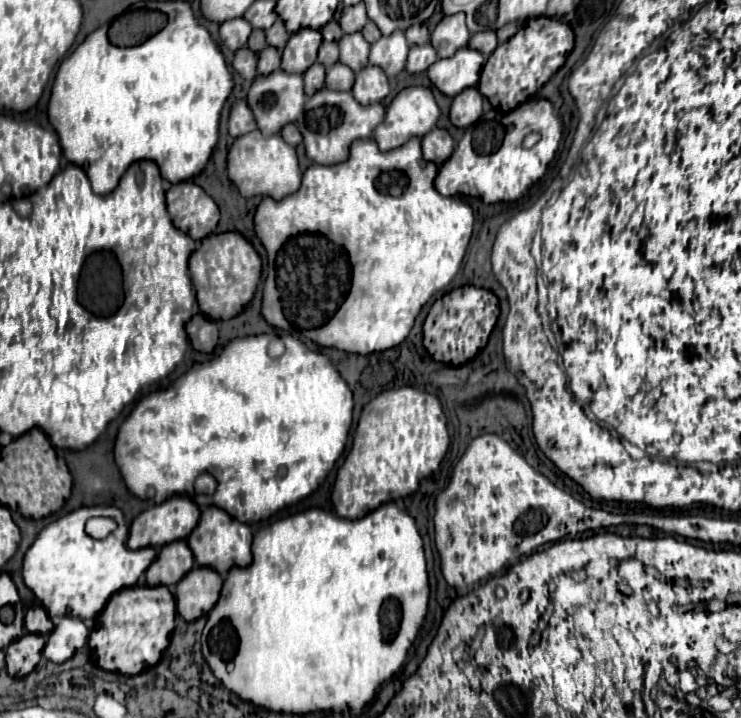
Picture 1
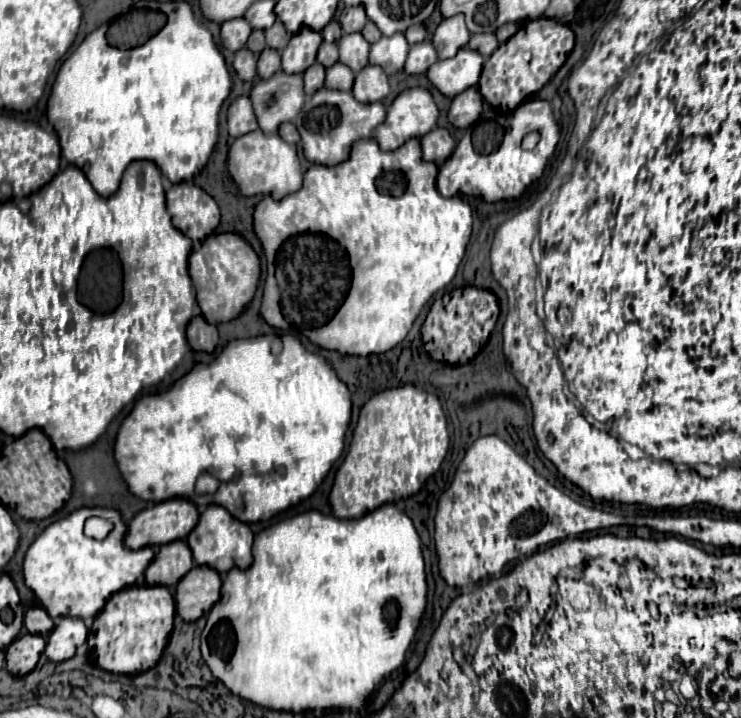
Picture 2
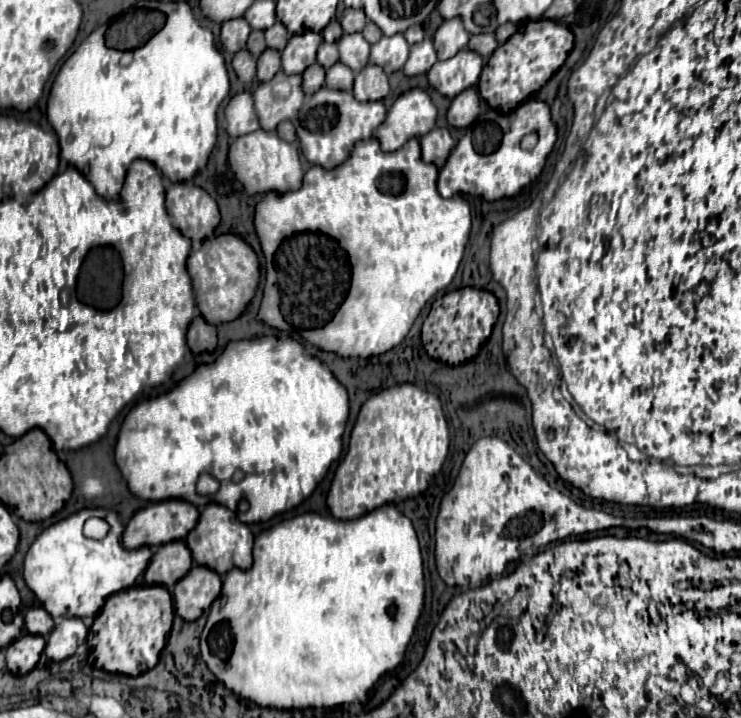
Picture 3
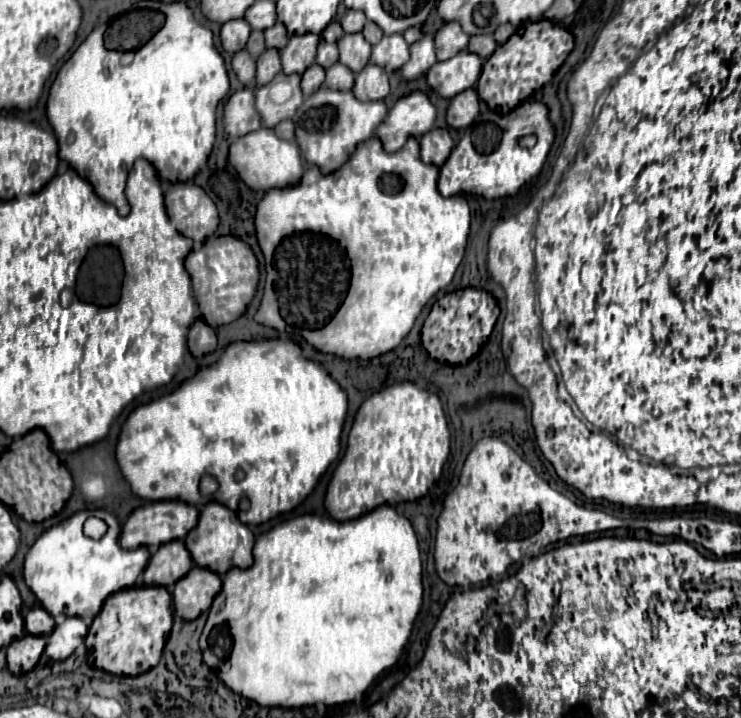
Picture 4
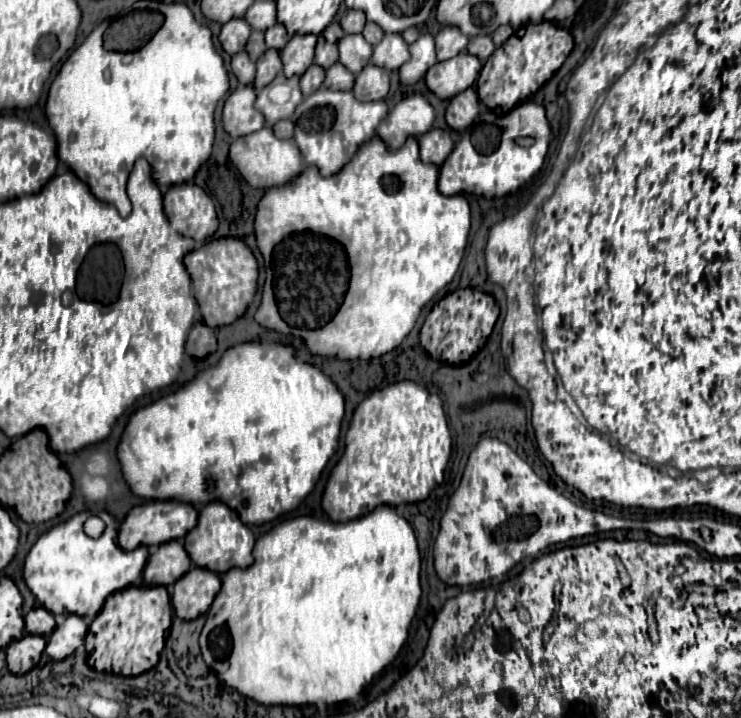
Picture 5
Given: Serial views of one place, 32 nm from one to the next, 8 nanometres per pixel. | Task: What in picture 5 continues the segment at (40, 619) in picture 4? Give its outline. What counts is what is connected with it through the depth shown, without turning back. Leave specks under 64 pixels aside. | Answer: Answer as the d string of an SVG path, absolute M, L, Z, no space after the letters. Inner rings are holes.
M38 606L38 608L32 608L26 614L26 632L28 634L48 636L54 628L56 628L56 620L54 620L54 616L46 608Z

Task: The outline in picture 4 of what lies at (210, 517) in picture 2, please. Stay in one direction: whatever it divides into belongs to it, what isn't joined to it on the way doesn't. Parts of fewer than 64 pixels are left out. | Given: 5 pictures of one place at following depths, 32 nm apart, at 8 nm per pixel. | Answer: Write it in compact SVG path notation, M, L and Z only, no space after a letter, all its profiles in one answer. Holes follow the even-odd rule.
M208 502L204 510L200 512L200 522L194 530L188 532L184 538L184 544L194 560L196 566L200 568L210 568L216 574L228 572L228 568L250 568L252 564L252 546L254 546L254 534L246 524L234 516L230 508L226 508L220 502Z

